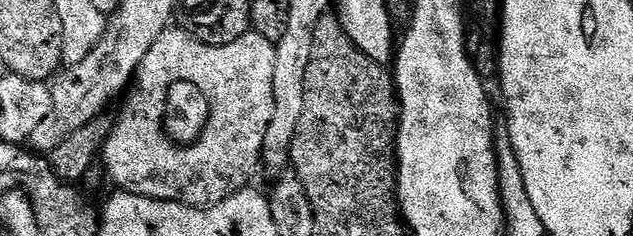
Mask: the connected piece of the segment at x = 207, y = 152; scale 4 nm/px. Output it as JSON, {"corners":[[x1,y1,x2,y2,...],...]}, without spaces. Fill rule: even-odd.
{"corners":[[171,26,146,49,146,54,138,64,135,83,140,92,140,104,128,104,113,123,111,132,103,144,102,163,117,189,137,192,139,196,157,200,175,200,181,204,191,204,194,208,208,208,219,204,230,196,237,196,246,187,250,175,262,164,262,147,269,123,274,112,273,71,276,70,276,44,262,37,255,30,241,36,231,44,206,44,197,40,185,28],[178,81,190,81,209,100,206,128,192,144,179,145,170,141,164,126,162,107,170,85]]}

